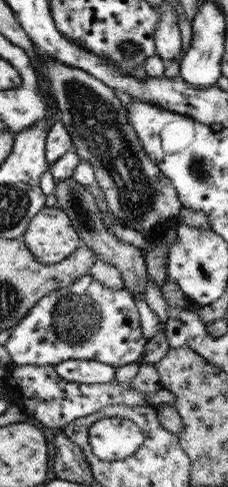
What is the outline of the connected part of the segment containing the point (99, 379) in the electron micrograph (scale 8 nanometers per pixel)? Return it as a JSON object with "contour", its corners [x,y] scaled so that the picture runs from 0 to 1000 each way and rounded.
{"contour":[[[289,739],[241,752],[276,778],[342,789],[456,789],[504,776],[504,754],[421,739]]]}

